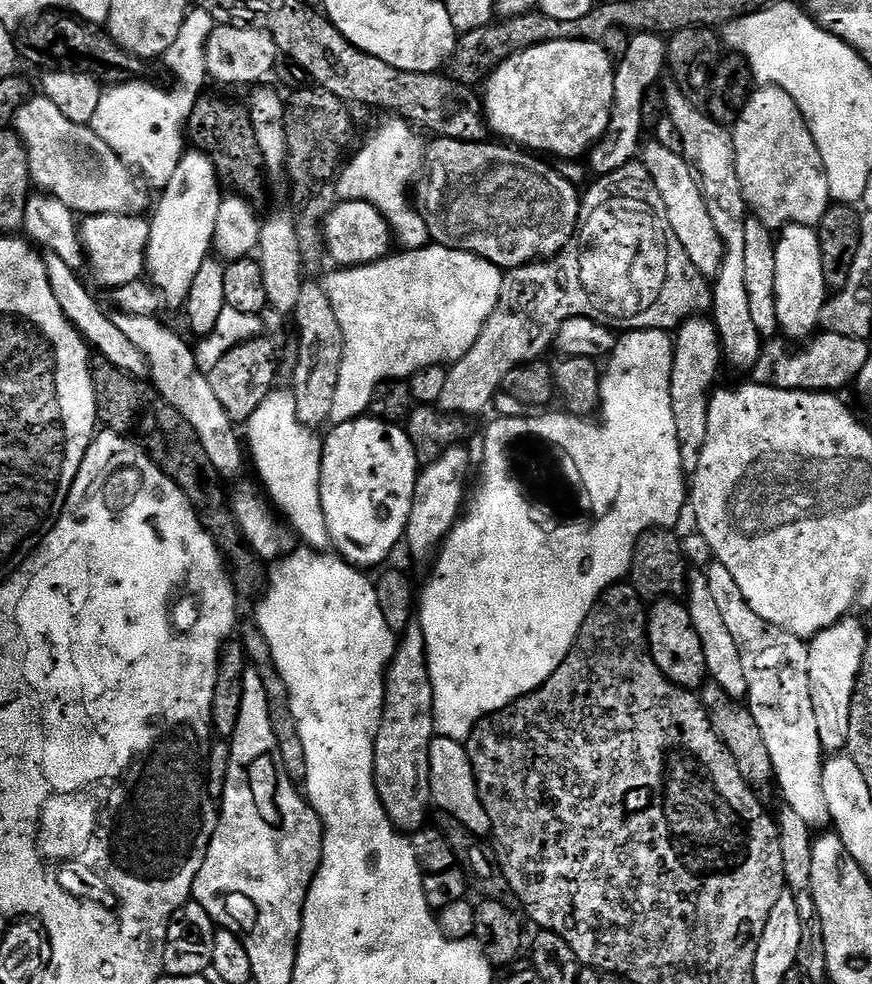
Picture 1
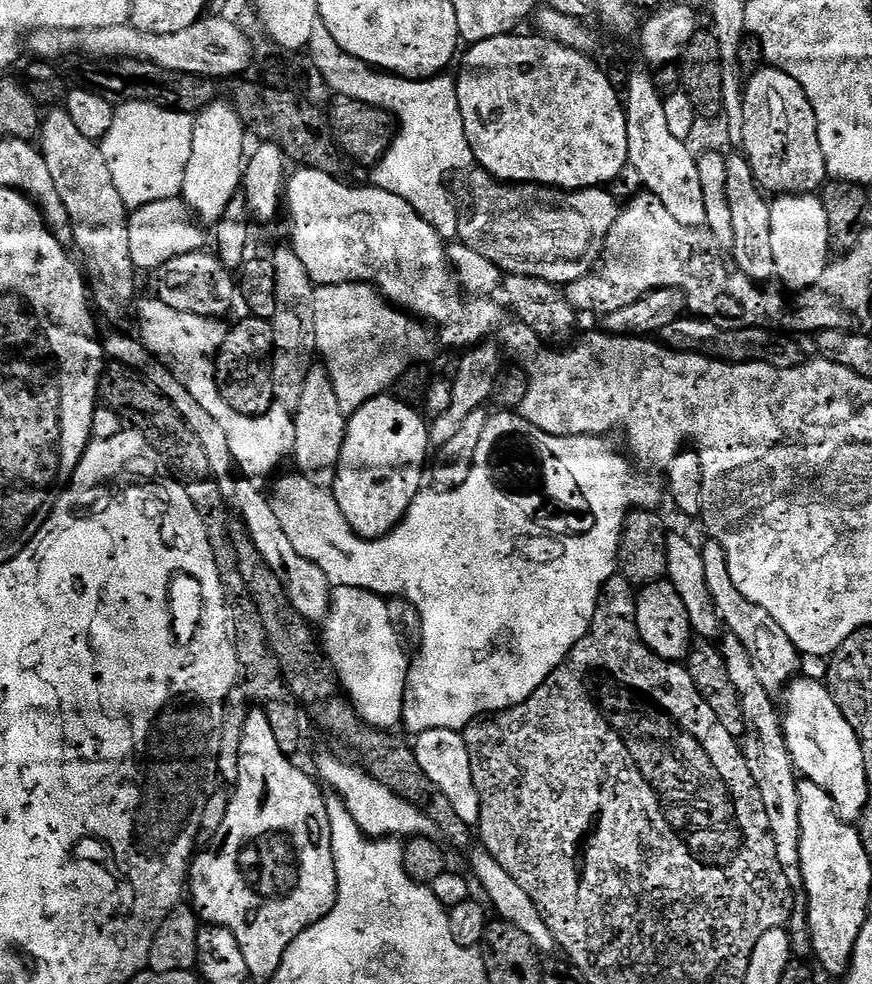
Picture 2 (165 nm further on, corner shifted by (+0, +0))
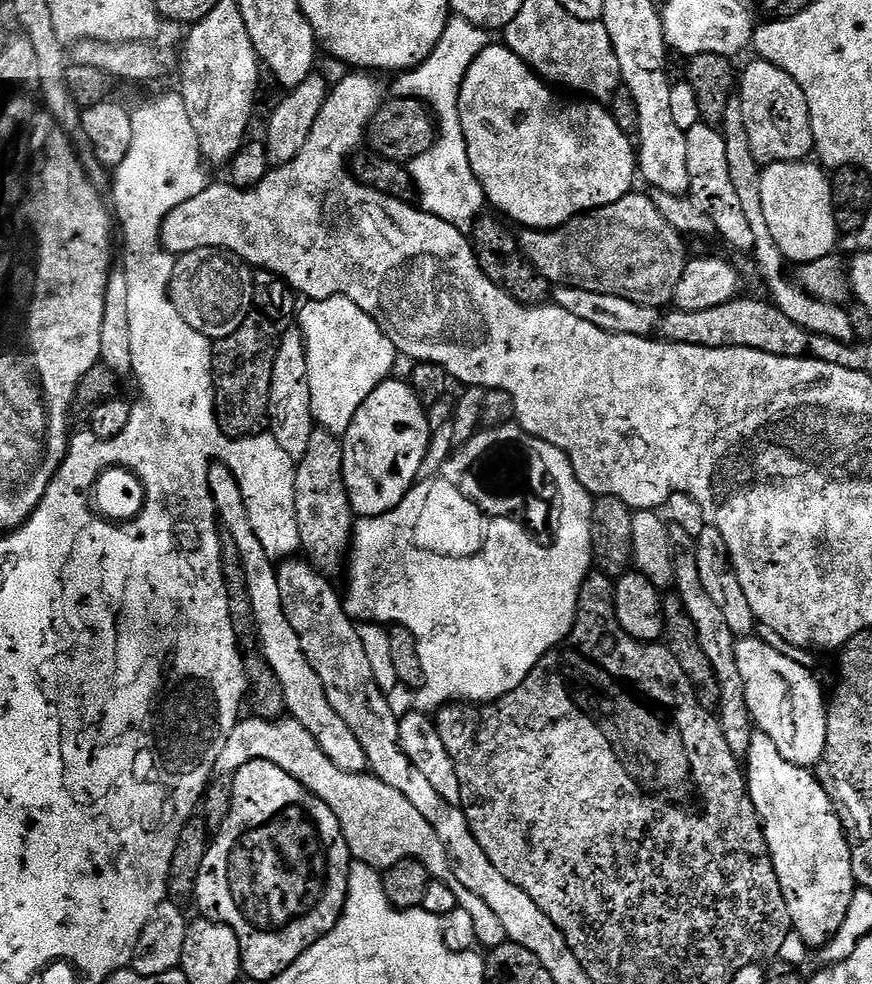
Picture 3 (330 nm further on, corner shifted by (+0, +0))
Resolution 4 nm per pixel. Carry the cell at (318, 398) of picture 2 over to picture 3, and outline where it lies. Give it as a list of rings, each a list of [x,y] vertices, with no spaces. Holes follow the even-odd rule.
[[[323,430],[313,431],[310,446],[306,446],[306,454],[296,465],[296,490],[297,490],[297,520],[298,532],[301,534],[303,555],[313,568],[325,574],[333,574],[345,567],[346,553],[352,542],[352,529],[354,527],[354,513],[350,506],[350,498],[346,494],[344,485],[344,471],[342,458],[344,445],[331,432]]]

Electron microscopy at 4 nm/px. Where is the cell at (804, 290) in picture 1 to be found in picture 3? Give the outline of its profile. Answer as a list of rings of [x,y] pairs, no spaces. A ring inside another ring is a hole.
[[[778,162],[777,164],[767,165],[760,173],[760,181],[762,182],[762,214],[766,214],[766,226],[770,226],[770,234],[774,238],[774,242],[784,254],[785,261],[796,263],[796,266],[806,264],[815,264],[817,262],[827,261],[827,256],[836,248],[836,232],[838,233],[838,225],[836,223],[836,204],[832,200],[833,187],[829,173],[825,171],[819,163],[805,162]]]

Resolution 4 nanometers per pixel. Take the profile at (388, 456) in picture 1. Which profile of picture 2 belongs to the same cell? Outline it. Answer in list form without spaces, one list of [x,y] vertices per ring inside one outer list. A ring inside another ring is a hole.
[[[392,394],[375,396],[347,417],[336,481],[330,491],[338,502],[338,510],[342,510],[346,522],[362,538],[376,540],[379,536],[394,530],[414,502],[414,498],[422,491],[423,484],[420,483],[426,480],[426,465],[430,460],[428,430],[429,425],[425,417],[413,405],[404,404]]]

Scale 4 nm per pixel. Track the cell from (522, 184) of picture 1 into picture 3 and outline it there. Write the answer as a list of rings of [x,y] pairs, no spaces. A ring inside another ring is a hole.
[[[629,194],[610,206],[602,206],[601,208],[595,208],[593,212],[585,212],[584,215],[573,218],[569,224],[563,224],[561,228],[521,231],[518,236],[520,250],[526,259],[548,279],[549,285],[577,288],[578,290],[594,290],[594,294],[614,294],[618,298],[630,298],[630,302],[638,302],[642,306],[663,309],[665,306],[672,304],[674,290],[678,286],[682,274],[688,268],[690,253],[688,253],[687,246],[684,245],[685,237],[670,222],[662,218],[662,214],[658,212],[658,206],[654,206],[650,196],[648,194],[642,194],[642,196],[636,195]]]

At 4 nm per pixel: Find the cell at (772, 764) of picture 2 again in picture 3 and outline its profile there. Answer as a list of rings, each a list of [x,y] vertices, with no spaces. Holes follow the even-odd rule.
[[[672,524],[670,528],[672,543],[677,549],[676,561],[674,562],[674,572],[676,583],[674,585],[675,595],[680,597],[682,606],[686,606],[686,614],[694,622],[694,630],[698,630],[698,642],[702,650],[706,650],[706,658],[710,658],[710,666],[714,666],[714,674],[720,683],[720,706],[718,709],[718,719],[720,729],[726,738],[726,746],[737,758],[744,758],[748,755],[748,747],[754,735],[754,725],[752,715],[747,706],[746,690],[742,674],[739,670],[738,658],[736,657],[736,635],[730,630],[726,622],[726,614],[714,603],[714,598],[710,598],[710,593],[706,591],[706,586],[702,586],[702,577],[698,571],[698,558],[695,551],[683,552],[683,548],[691,549],[694,544],[694,537],[686,534],[682,526]]]

